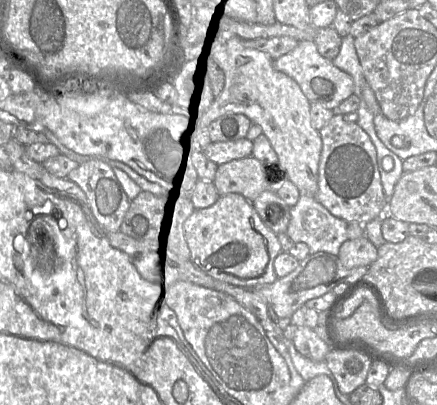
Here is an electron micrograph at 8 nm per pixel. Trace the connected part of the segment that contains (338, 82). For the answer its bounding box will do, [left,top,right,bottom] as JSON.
[273,40,354,111]

